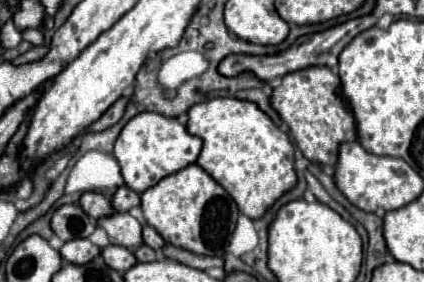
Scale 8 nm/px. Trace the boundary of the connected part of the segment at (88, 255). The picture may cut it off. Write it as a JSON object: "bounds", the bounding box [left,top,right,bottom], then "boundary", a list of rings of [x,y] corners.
{"bounds":[60,238,100,266],"boundary":[[[76,238],[76,240],[66,242],[60,248],[60,254],[62,254],[62,260],[82,266],[86,262],[92,262],[96,256],[100,256],[100,248],[92,244],[88,238]]]}

